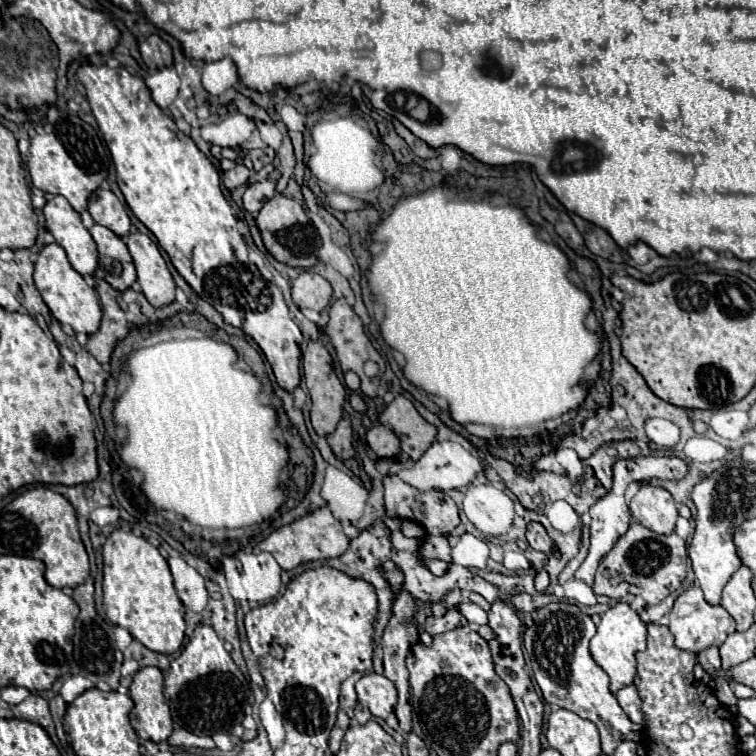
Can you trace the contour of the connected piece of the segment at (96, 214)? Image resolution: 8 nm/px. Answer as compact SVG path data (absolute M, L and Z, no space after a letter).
M100 187L92 195L88 203L88 211L98 225L108 227L110 231L114 231L114 235L126 237L130 233L130 217L126 209L122 207L122 203L118 201L118 197L110 189Z

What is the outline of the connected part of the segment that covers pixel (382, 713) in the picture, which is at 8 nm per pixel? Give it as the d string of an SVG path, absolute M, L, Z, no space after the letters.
M368 673L356 683L358 701L370 709L374 717L386 719L396 705L396 687L386 675Z

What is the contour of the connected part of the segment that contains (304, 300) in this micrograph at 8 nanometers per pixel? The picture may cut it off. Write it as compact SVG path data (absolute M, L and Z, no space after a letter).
M302 271L292 281L292 299L300 309L308 307L314 311L322 311L332 299L332 287L318 273Z

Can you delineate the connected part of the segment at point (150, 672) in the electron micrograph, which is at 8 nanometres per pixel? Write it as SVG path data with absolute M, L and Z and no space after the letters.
M158 667L140 669L128 689L134 701L130 723L138 737L154 743L162 743L172 735L172 717L162 689L164 675Z

